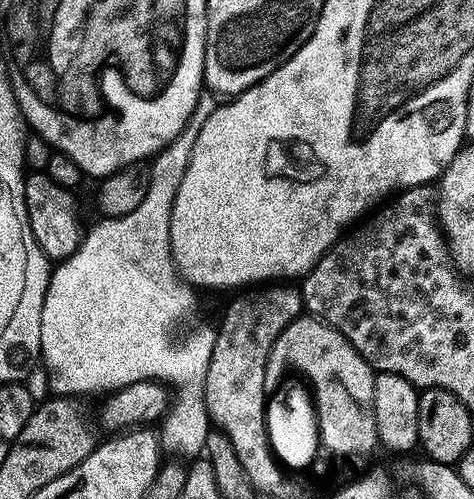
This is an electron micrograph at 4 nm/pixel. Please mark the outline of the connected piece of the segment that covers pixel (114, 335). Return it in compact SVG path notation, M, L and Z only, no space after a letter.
M201 94L200 100L194 105L194 113L190 113L190 117L186 121L182 133L178 133L178 137L174 137L174 141L170 141L151 160L149 189L141 205L138 206L138 209L134 209L132 213L127 213L126 216L120 216L117 219L101 218L101 223L96 223L93 227L91 224L91 226L87 228L84 240L80 243L80 248L68 259L59 260L59 262L55 264L54 270L51 272L48 280L46 297L42 305L40 359L48 372L48 386L51 394L56 397L85 397L84 395L92 395L95 391L111 393L117 390L116 359L120 359L120 375L124 383L137 383L138 381L154 379L174 389L174 398L171 400L170 406L158 427L161 448L163 448L167 454L169 451L169 453L172 454L169 456L172 457L184 457L180 455L192 455L191 457L199 456L201 452L203 452L204 442L210 430L210 420L208 418L208 410L206 409L206 401L204 400L204 378L210 369L210 357L214 353L216 331L212 329L210 329L210 331L196 331L185 343L172 343L172 326L174 326L183 315L191 313L192 306L195 305L196 299L192 296L192 294L194 294L193 288L189 286L189 284L183 282L179 274L174 273L172 246L170 245L170 221L172 220L172 210L174 209L174 197L178 193L178 185L182 185L182 177L186 177L186 169L190 165L190 153L194 149L194 141L198 141L198 133L202 133L202 125L206 125L206 117L210 117L210 113L214 113L217 106L218 99L215 94Z

